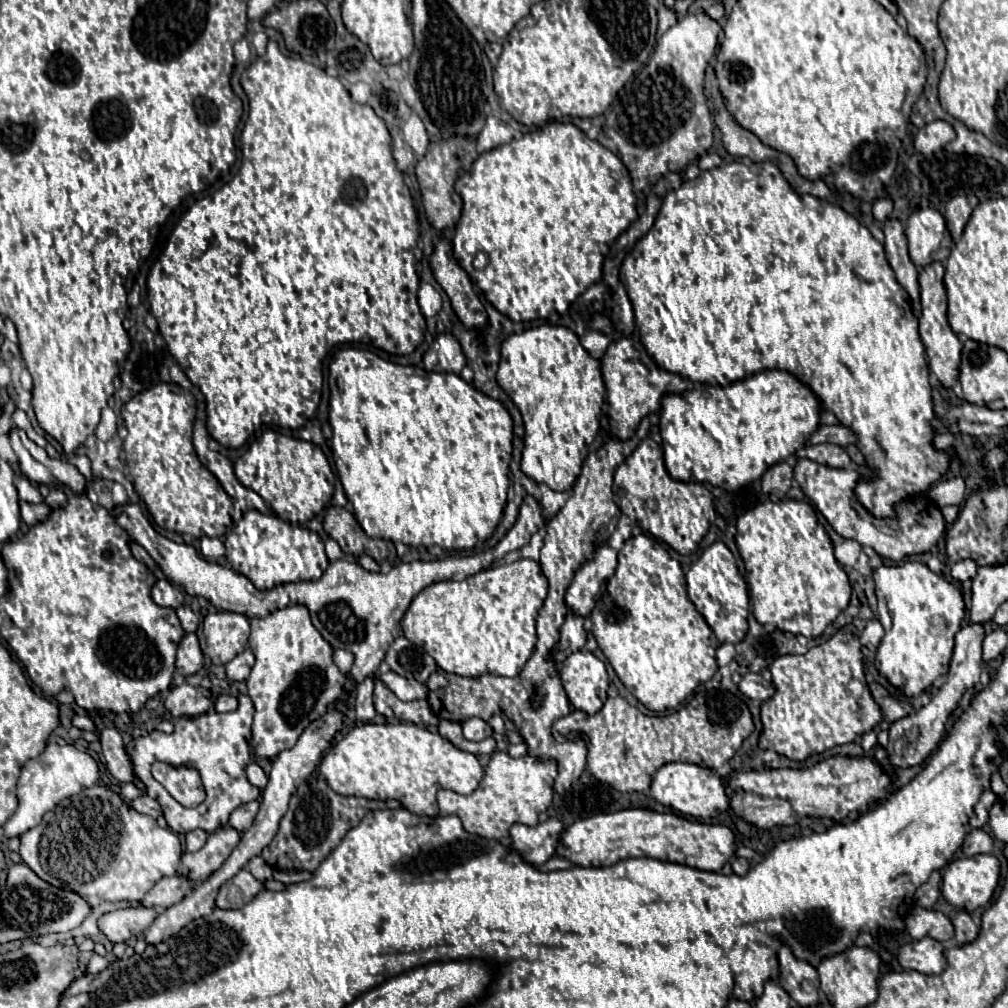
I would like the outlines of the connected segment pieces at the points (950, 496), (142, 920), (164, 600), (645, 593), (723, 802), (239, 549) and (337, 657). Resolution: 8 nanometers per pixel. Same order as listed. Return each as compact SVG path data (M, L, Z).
M961 476L941 481L931 488L928 497L939 508L960 506L965 498L965 481Z
M126 907L102 915L98 927L112 943L128 943L130 939L142 935L156 917L158 913L154 909Z
M158 579L152 589L152 599L162 605L162 607L180 607L184 603L184 593L180 589L176 589L168 579Z
M644 533L632 535L624 541L624 547L618 551L618 567L612 579L606 585L604 597L590 613L592 633L598 641L598 647L614 667L616 675L624 687L650 711L662 713L674 709L687 699L700 685L712 679L716 673L716 647L720 645L712 629L706 625L704 617L696 611L694 603L686 593L686 577L676 559L670 557L666 547L658 539Z
M666 763L652 775L652 785L650 785L648 795L654 801L662 803L664 807L670 807L682 815L710 819L730 809L730 801L728 801L722 781L724 781L724 775L716 775L708 767L700 767L692 763Z
M254 509L244 513L240 523L226 535L224 545L230 567L236 573L246 575L258 589L272 589L280 583L318 579L328 567L324 543L314 531L292 527L274 515L264 515Z
M334 649L334 661L336 661L336 665L338 665L338 669L342 673L348 673L352 663L354 663L354 655L346 653L344 649Z

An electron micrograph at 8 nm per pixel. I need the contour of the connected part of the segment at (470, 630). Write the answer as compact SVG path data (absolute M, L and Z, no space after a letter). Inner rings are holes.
M518 559L516 563L480 571L462 581L438 581L422 589L406 609L400 627L404 637L422 647L440 669L446 673L456 673L460 677L480 677L480 675L504 675L516 677L522 665L530 659L536 641L534 621L538 609L542 607L548 593L548 581L540 565L532 559Z

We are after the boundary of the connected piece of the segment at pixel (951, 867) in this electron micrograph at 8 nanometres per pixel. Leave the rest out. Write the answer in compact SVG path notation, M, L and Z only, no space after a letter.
M994 855L954 859L944 869L942 895L950 905L974 911L992 899L998 879L1000 861Z

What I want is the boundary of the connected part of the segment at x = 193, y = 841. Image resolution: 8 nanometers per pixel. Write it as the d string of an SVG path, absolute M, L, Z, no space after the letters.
M196 829L196 831L190 831L188 835L186 835L186 851L198 851L198 849L202 849L202 845L206 843L206 831L202 831L202 829Z

